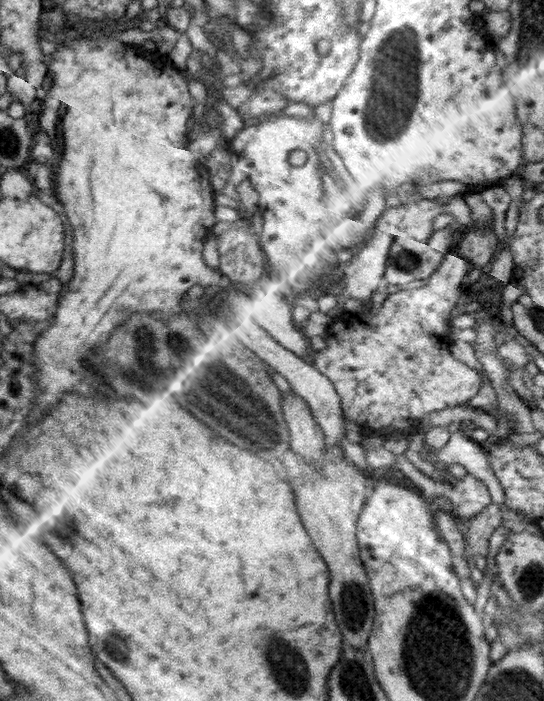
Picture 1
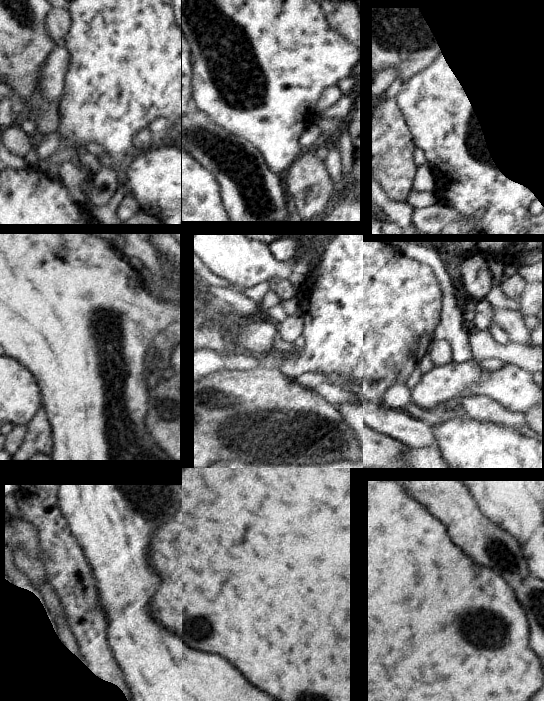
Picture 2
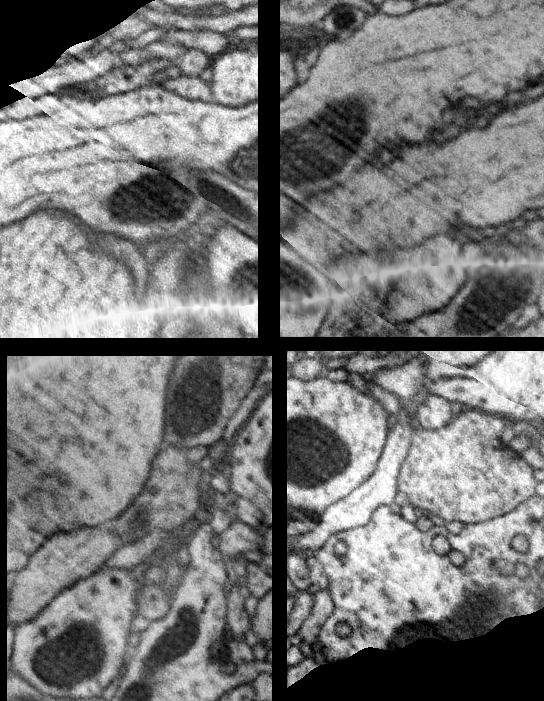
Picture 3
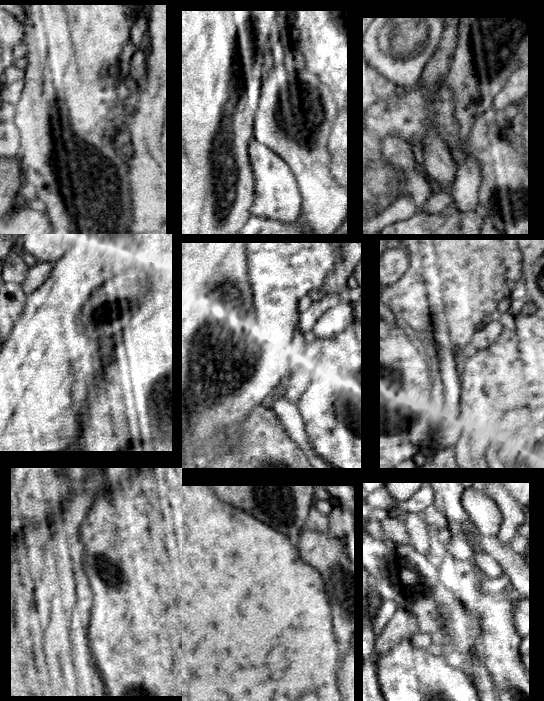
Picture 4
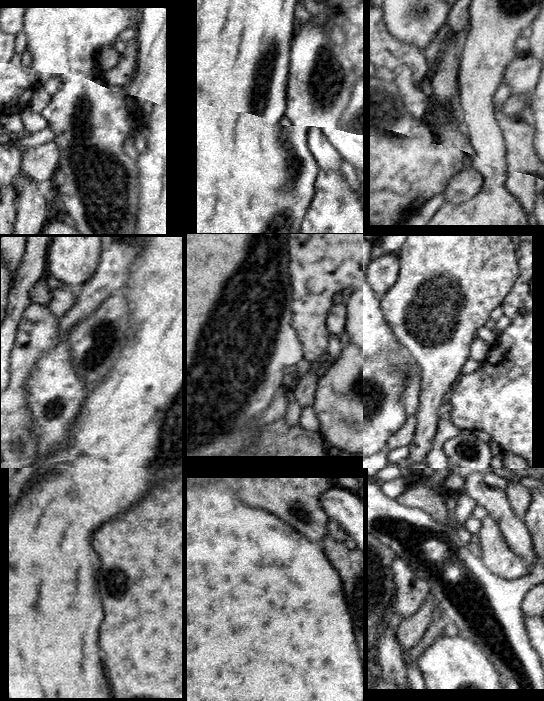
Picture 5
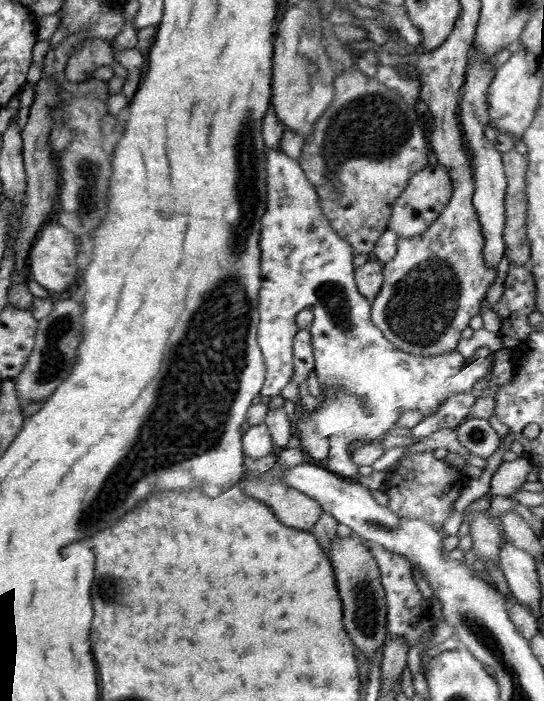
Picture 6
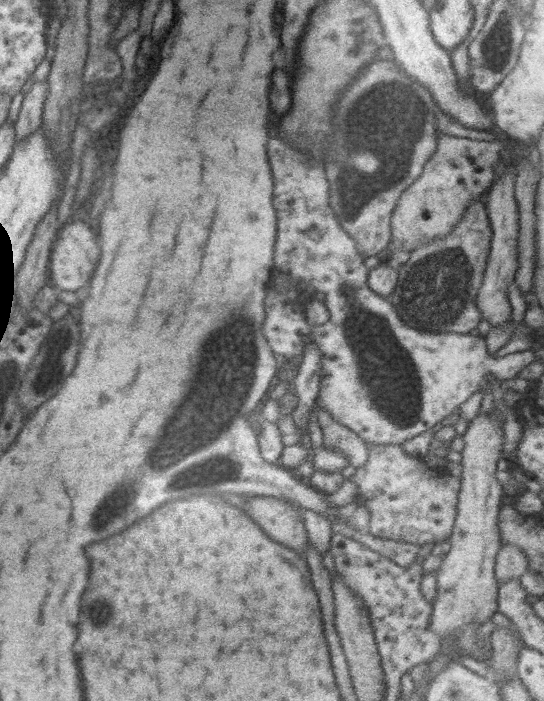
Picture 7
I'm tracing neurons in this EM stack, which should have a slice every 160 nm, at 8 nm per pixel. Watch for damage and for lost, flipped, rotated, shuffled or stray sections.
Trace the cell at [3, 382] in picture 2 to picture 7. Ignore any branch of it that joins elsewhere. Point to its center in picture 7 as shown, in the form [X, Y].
[75, 254]

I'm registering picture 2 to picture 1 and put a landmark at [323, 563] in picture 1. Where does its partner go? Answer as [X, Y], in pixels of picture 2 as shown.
[431, 516]

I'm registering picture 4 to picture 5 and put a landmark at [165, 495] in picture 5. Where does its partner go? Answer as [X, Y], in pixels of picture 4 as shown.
[161, 493]

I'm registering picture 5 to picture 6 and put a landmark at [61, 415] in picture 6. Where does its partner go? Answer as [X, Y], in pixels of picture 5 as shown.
[89, 416]

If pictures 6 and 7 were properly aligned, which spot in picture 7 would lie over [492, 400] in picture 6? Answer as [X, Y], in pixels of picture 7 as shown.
[479, 406]

